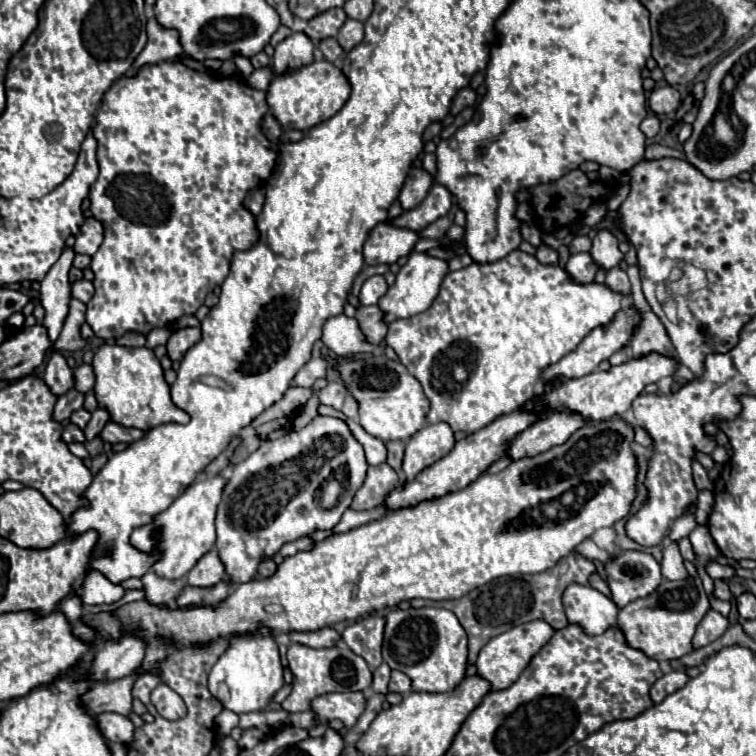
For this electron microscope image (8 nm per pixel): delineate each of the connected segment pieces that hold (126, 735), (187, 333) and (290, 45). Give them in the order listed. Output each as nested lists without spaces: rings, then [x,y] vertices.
[[[99,714],[97,728],[107,742],[121,742],[121,744],[129,742],[129,738],[133,738],[133,730],[135,730],[131,720],[121,714]]]
[[[195,326],[195,328],[181,328],[181,330],[175,330],[167,342],[167,354],[169,358],[175,362],[175,360],[181,360],[183,354],[201,340],[201,328]]]
[[[293,32],[281,44],[275,46],[275,56],[273,56],[275,72],[283,74],[287,70],[295,70],[313,62],[313,48],[315,46],[307,34]]]

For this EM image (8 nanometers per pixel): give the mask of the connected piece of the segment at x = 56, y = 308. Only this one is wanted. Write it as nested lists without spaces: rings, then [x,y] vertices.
[[[65,246],[59,260],[51,266],[47,276],[41,282],[41,306],[45,308],[45,320],[43,326],[49,332],[49,338],[55,342],[57,334],[61,332],[61,326],[65,322],[65,314],[69,310],[71,300],[71,284],[67,280],[69,268],[73,264],[73,248]]]

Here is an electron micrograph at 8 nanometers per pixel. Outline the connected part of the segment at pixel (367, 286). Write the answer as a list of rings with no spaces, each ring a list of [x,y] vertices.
[[[375,274],[375,276],[367,278],[361,288],[361,294],[359,294],[361,306],[373,306],[385,294],[385,290],[387,290],[387,282],[383,276]]]

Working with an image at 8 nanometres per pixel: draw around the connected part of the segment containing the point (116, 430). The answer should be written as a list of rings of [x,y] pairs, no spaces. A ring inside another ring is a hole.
[[[107,422],[105,428],[103,428],[101,434],[99,434],[99,438],[101,438],[103,442],[109,442],[109,444],[119,444],[119,442],[131,444],[131,442],[141,440],[143,436],[145,436],[145,434],[143,434],[141,430],[137,430],[137,428],[125,428],[125,426],[119,426],[119,424],[115,424],[115,422]]]

